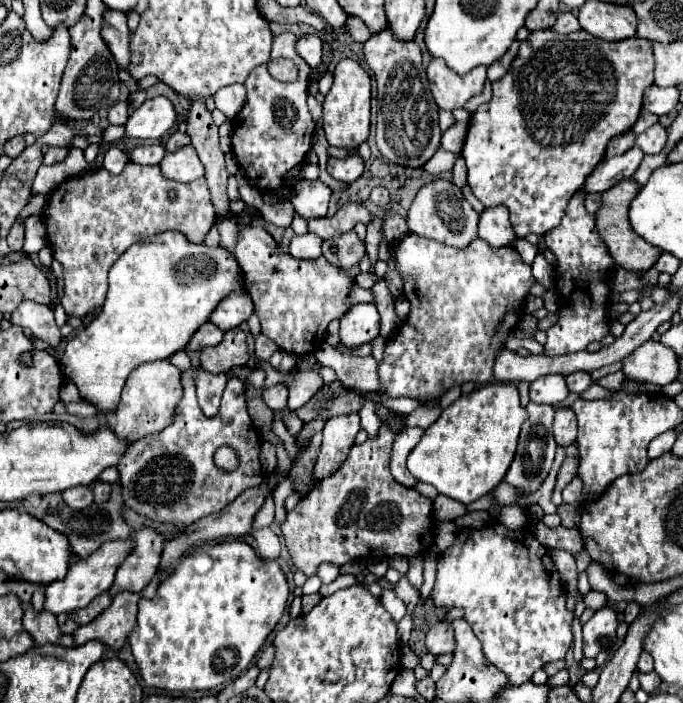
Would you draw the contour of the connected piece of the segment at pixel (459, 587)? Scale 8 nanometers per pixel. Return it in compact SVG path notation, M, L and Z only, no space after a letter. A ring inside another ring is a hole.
M491 522L491 526L483 526L479 530L457 532L455 542L437 560L437 580L431 600L441 608L465 610L465 620L481 640L483 654L493 666L509 676L513 686L529 682L533 672L545 664L565 658L573 642L571 624L575 614L565 608L563 582L547 552L547 546L543 546L533 532L523 528L509 530L503 522Z

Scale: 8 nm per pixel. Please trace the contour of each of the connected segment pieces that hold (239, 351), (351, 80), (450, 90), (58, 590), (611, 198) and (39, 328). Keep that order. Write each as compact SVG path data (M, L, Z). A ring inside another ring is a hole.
M241 328L225 332L225 338L219 346L201 350L201 366L207 372L219 374L237 366L245 366L249 360L247 334Z
M351 58L337 64L335 80L323 102L323 130L327 142L337 148L357 150L369 136L369 110L371 110L371 78L369 74Z
M433 58L427 66L427 78L437 106L443 110L455 110L463 108L469 98L483 90L483 84L487 80L487 68L473 68L473 72L457 76L455 72L449 72L449 68L445 68L443 60Z
M125 538L125 540L109 540L109 544L101 544L101 548L97 552L93 552L93 556L89 558L81 558L79 562L69 566L69 572L65 574L63 580L55 580L47 586L45 590L45 610L49 610L51 614L63 614L63 612L73 612L79 608L85 608L95 596L99 596L101 592L109 590L113 580L115 580L115 572L117 568L123 564L123 558L133 552L133 538Z
M621 180L619 184L613 186L613 190L603 194L603 206L597 212L597 230L601 234L601 238L605 240L609 252L615 258L617 266L623 266L625 270L643 274L647 272L661 256L661 248L653 248L653 244L649 244L647 240L641 240L641 236L637 236L637 232L633 232L631 224L629 224L629 204L633 200L633 196L637 196L637 192L641 190L641 186L637 186L637 182L631 180Z
M25 300L11 314L11 322L21 328L29 328L35 338L47 342L49 346L57 346L63 340L57 324L55 324L53 310L49 306L41 306L37 302Z

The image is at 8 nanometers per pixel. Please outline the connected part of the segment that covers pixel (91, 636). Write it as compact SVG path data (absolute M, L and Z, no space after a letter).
M155 576L143 588L143 592L137 592L137 594L135 592L119 592L113 598L113 604L101 616L97 616L97 620L93 620L85 626L79 626L73 632L75 646L81 646L89 640L99 640L111 650L123 648L129 632L137 624L137 602L139 602L139 598L151 598L157 592L159 582L161 582L161 578Z

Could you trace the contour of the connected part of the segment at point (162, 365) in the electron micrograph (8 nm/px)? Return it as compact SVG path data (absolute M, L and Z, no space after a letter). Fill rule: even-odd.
M155 360L137 366L127 378L123 400L115 412L115 436L133 444L153 432L161 432L161 428L169 426L169 420L173 420L173 412L181 400L181 392L181 370L175 368L169 360Z

